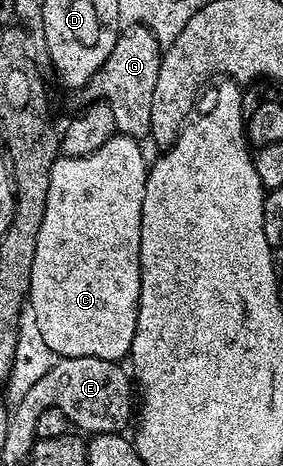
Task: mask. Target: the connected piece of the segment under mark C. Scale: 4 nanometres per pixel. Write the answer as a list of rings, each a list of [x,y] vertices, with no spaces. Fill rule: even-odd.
[[[120,132],[114,134],[103,148],[99,148],[91,156],[82,158],[58,157],[51,168],[49,187],[47,188],[47,212],[43,212],[43,224],[39,228],[39,240],[35,244],[35,264],[31,264],[31,284],[29,285],[28,305],[35,310],[39,329],[47,346],[54,355],[69,357],[101,357],[103,360],[120,363],[125,354],[133,348],[137,331],[137,309],[141,299],[141,217],[143,216],[143,196],[145,195],[145,179],[147,177],[147,161],[141,151],[142,143],[136,138],[128,138]]]

